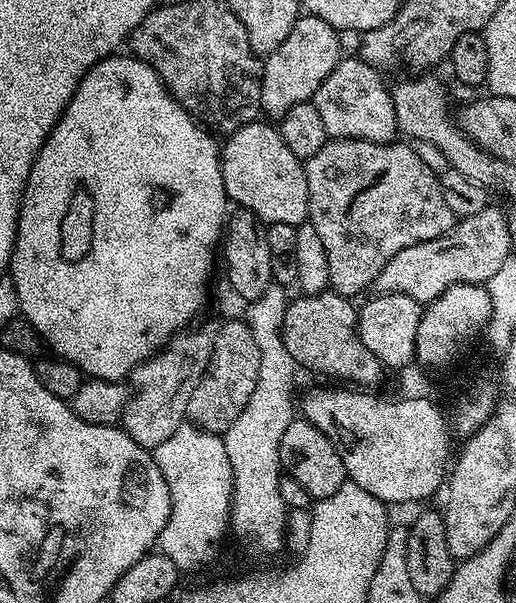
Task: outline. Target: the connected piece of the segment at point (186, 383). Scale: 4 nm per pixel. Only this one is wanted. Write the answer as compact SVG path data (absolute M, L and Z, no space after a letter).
M192 326L177 332L156 355L149 360L143 360L130 373L131 392L124 411L122 429L134 442L144 448L155 450L158 446L162 446L162 442L166 442L166 438L170 438L170 434L174 434L174 430L178 430L178 426L185 423L190 397L194 394L194 390L198 390L198 382L202 382L202 374L206 374L206 366L210 366L216 333L211 327L209 329L196 327Z

